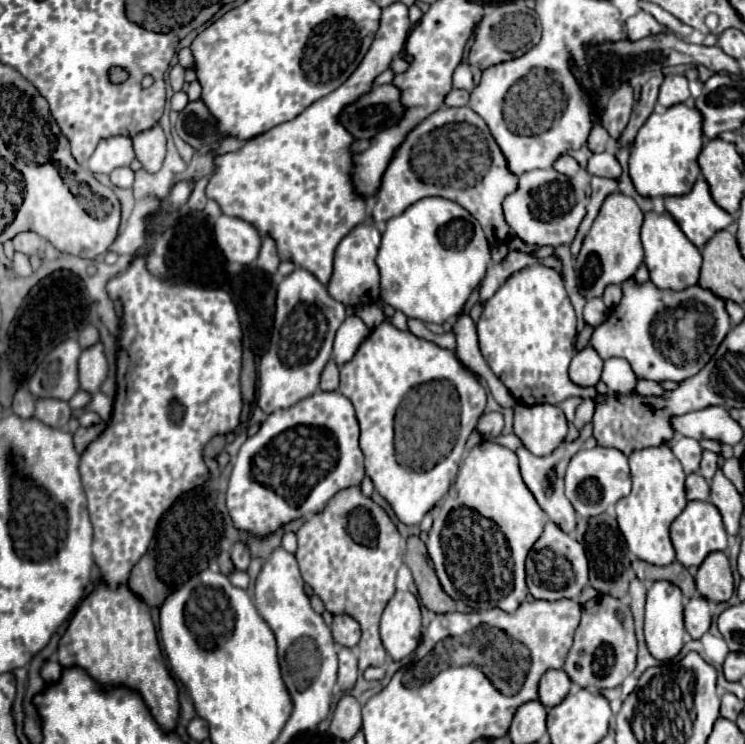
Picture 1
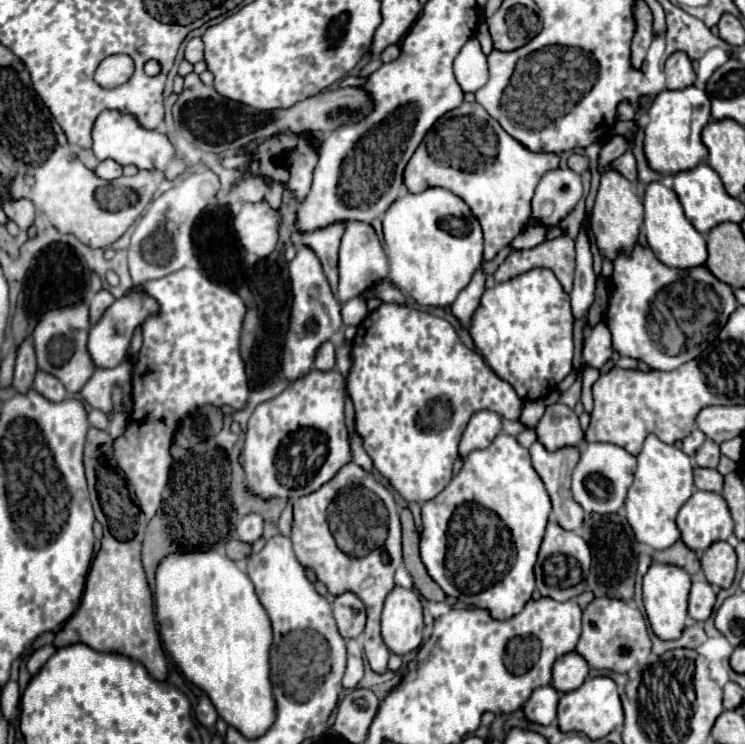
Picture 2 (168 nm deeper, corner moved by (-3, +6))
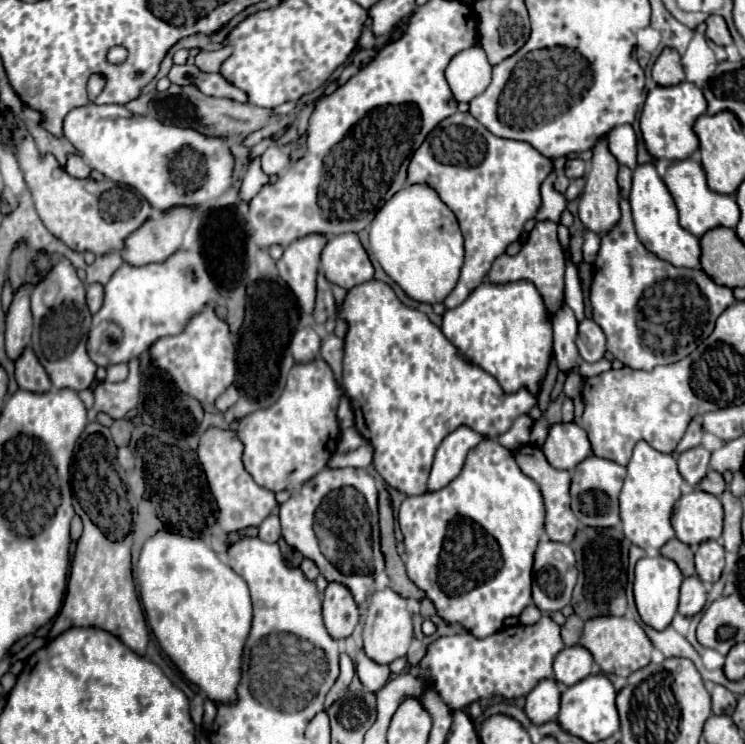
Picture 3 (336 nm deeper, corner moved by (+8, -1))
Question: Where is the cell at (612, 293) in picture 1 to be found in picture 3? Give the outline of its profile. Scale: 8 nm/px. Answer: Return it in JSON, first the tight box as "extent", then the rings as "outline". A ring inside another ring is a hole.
{"extent":[582,231,600,265],"outline":[[[586,231],[586,241],[584,241],[584,253],[582,253],[584,261],[592,265],[592,263],[596,261],[596,257],[598,257],[598,251],[600,251],[600,237],[598,237],[596,233],[590,233],[590,231]]]}

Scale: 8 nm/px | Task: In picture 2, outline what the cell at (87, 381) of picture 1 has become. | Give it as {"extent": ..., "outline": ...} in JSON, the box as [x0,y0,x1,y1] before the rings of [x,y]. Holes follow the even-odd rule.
{"extent":[87,286,159,368],"outline":[[[137,286],[131,288],[125,296],[117,298],[107,308],[107,312],[101,316],[101,320],[91,328],[91,334],[89,334],[87,348],[89,348],[89,354],[91,354],[93,362],[95,362],[95,366],[97,368],[115,368],[115,366],[119,366],[127,356],[127,350],[129,350],[135,328],[141,326],[147,318],[157,316],[157,314],[159,314],[157,300],[147,296],[147,292],[139,290]]]}

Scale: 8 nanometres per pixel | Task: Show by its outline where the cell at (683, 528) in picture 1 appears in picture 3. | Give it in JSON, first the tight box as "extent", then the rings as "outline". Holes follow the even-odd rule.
{"extent":[672,489,722,547],"outline":[[[700,489],[682,495],[672,511],[672,527],[676,539],[690,547],[718,539],[722,535],[722,505],[718,497]]]}

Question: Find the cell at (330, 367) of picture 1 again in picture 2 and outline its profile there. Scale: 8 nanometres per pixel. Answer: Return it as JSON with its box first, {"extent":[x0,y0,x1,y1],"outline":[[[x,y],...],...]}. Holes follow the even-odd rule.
{"extent":[315,340,335,370],"outline":[[[331,340],[323,342],[317,350],[317,356],[315,356],[315,368],[317,370],[331,370],[335,368],[335,346]]]}

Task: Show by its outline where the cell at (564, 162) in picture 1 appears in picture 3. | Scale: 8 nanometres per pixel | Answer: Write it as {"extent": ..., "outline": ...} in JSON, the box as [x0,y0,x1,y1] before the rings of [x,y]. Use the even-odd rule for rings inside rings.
{"extent":[566,159,586,179],"outline":[[[570,159],[566,161],[566,175],[568,179],[576,179],[576,177],[582,177],[586,173],[586,163],[582,159]]]}

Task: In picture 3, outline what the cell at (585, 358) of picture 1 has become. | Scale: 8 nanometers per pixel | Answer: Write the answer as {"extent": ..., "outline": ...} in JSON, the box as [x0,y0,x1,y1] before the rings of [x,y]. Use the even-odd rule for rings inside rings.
{"extent":[576,319,606,363],"outline":[[[584,319],[578,325],[576,347],[578,347],[580,357],[586,363],[596,363],[596,361],[600,361],[604,357],[604,353],[606,353],[606,337],[604,337],[602,329],[592,319]]]}

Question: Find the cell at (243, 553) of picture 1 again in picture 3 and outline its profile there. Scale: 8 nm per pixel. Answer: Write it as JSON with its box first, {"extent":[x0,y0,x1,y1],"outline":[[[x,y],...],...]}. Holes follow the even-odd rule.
{"extent":[198,429,276,533],"outline":[[[210,429],[200,443],[198,449],[198,461],[206,473],[208,485],[216,497],[218,503],[218,523],[224,531],[234,533],[242,531],[246,527],[258,527],[276,507],[276,499],[272,491],[264,491],[264,487],[256,485],[254,479],[244,471],[242,459],[240,459],[240,441],[234,431],[222,431],[222,429]]]}

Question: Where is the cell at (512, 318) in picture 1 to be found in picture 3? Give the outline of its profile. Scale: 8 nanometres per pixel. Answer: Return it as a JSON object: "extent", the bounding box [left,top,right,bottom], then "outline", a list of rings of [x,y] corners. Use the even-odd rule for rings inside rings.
{"extent":[442,279,554,397],"outline":[[[522,279],[514,283],[504,283],[504,285],[482,283],[472,291],[472,295],[462,305],[444,313],[442,333],[462,355],[472,359],[486,373],[490,373],[508,395],[518,393],[520,389],[526,389],[530,395],[538,397],[542,381],[546,379],[550,359],[554,357],[554,345],[552,345],[550,311],[544,305],[542,295],[532,281]]]}

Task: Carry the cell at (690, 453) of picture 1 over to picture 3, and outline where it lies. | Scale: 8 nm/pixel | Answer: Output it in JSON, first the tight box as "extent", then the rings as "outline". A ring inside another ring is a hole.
{"extent":[676,421,704,455],"outline":[[[690,421],[690,425],[688,425],[684,437],[682,437],[682,441],[676,447],[676,455],[680,455],[680,453],[684,453],[684,451],[688,451],[688,449],[692,449],[696,445],[700,445],[702,443],[702,435],[704,433],[702,433],[700,423],[698,421]]]}

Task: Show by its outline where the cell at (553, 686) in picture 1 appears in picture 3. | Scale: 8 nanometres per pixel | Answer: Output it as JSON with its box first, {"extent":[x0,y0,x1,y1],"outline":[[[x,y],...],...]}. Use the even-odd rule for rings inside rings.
{"extent":[554,647,592,685],"outline":[[[564,647],[554,659],[554,679],[560,685],[576,685],[584,677],[590,675],[592,669],[592,655],[584,651],[584,647]]]}

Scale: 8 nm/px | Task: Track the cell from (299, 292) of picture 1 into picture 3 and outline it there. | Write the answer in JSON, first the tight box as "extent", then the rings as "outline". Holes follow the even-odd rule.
{"extent":[276,235,326,317],"outline":[[[312,235],[312,239],[298,239],[284,249],[284,255],[276,263],[278,275],[288,283],[308,317],[314,315],[316,273],[324,243],[326,239],[316,239],[316,235]]]}

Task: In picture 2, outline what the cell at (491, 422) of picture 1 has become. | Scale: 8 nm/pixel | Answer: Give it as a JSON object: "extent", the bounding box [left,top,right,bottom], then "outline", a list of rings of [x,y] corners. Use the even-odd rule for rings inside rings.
{"extent":[459,410,501,458],"outline":[[[481,410],[473,414],[467,424],[467,432],[463,432],[459,442],[459,456],[465,458],[473,450],[487,448],[491,440],[501,432],[501,416],[491,410]]]}

